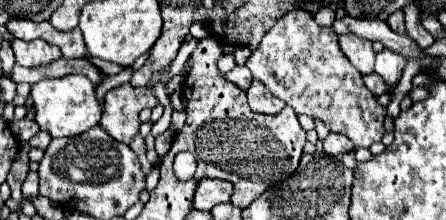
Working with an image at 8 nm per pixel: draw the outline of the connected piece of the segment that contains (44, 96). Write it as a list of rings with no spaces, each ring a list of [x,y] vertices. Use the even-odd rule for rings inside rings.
[[[79,74],[41,80],[31,90],[31,98],[37,110],[35,122],[39,124],[41,130],[49,132],[53,138],[77,136],[77,134],[87,132],[89,128],[97,126],[103,116],[103,108],[95,96],[95,88],[97,86],[87,76],[79,76]]]

